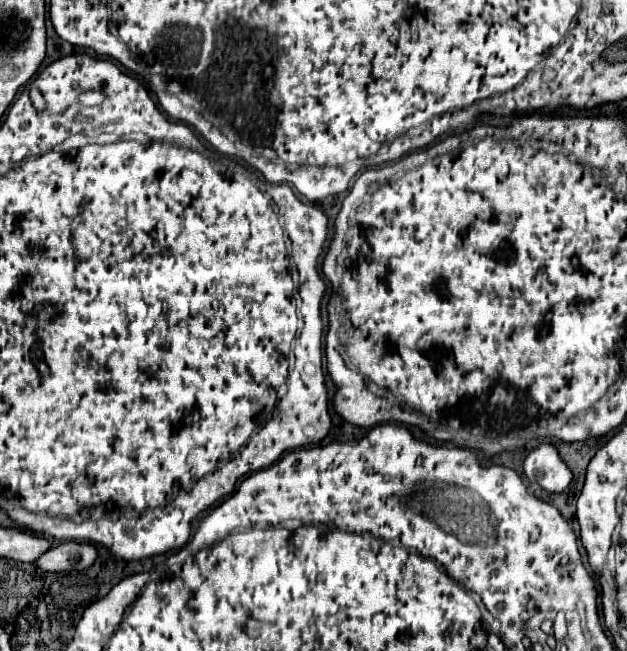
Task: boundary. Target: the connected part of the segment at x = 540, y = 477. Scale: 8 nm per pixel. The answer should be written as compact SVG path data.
M542 443L540 447L532 449L524 461L524 473L530 481L536 481L548 493L564 493L574 475L560 459L554 445Z

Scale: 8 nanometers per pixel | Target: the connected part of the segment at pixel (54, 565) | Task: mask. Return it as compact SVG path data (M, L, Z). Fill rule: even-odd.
M68 541L54 545L50 551L46 551L46 555L36 561L36 565L42 571L80 571L94 565L96 559L98 551L94 545Z

